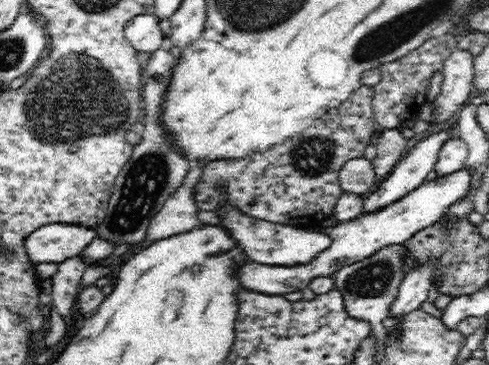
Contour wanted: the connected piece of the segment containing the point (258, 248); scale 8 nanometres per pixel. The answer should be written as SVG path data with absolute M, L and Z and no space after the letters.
M225 205L217 211L219 226L227 228L227 232L237 239L241 249L247 253L251 261L263 265L301 265L313 261L321 251L325 251L332 243L331 236L321 232L320 226L292 226L260 220L241 213L238 209Z

